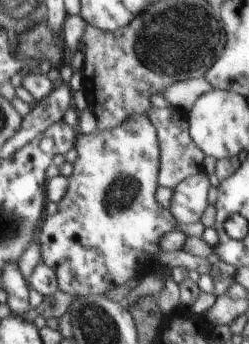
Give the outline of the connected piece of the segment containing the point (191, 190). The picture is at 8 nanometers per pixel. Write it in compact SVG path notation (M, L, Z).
M202 171L184 179L172 193L170 213L178 223L196 223L201 221L211 187L208 175Z

